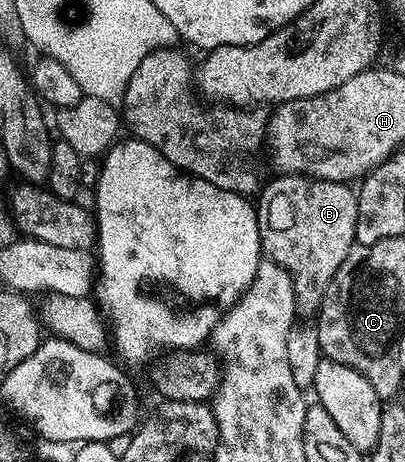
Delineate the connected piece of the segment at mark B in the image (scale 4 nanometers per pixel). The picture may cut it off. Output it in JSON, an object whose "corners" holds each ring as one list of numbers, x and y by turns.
{"corners":[[292,173,274,178,261,187,256,198,260,251,291,278,297,313,311,317,319,313,328,281,356,244,357,193,345,181,315,180]]}

